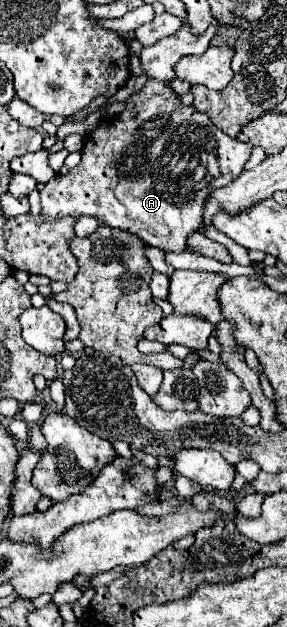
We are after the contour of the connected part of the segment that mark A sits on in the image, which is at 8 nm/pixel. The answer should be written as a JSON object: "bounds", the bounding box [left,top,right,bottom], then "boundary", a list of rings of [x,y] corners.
{"bounds":[40,24,252,252],"boundary":[[[184,24],[174,36],[164,38],[140,52],[140,66],[148,82],[140,92],[126,98],[126,110],[120,116],[114,116],[108,122],[108,128],[96,128],[90,132],[90,136],[84,138],[80,164],[74,166],[66,176],[58,174],[44,186],[44,190],[40,192],[44,216],[96,216],[108,226],[136,234],[144,242],[158,246],[164,252],[184,250],[186,238],[202,222],[204,202],[210,192],[234,182],[242,174],[252,150],[250,144],[238,142],[220,132],[206,114],[194,110],[192,106],[184,106],[180,102],[180,96],[170,88],[170,82],[176,78],[172,70],[174,64],[182,56],[206,52],[210,40],[218,30],[218,24],[212,24],[202,36],[194,36],[188,30],[190,28],[186,28]]]}

